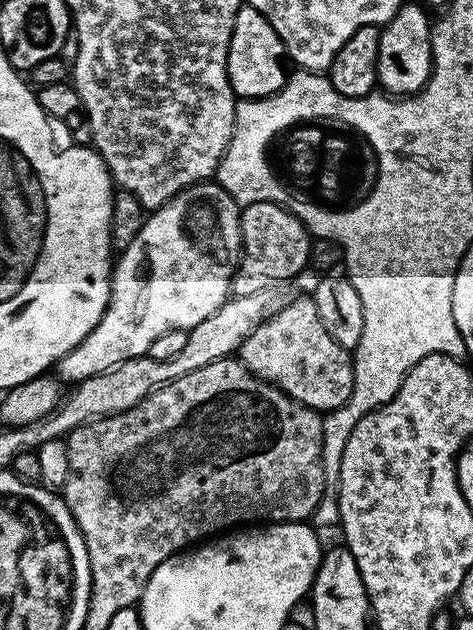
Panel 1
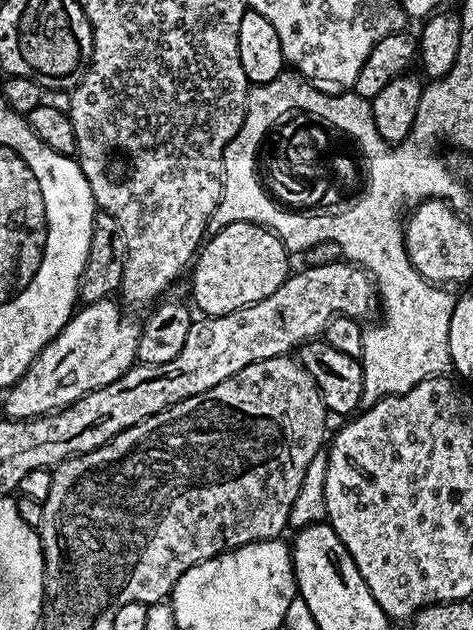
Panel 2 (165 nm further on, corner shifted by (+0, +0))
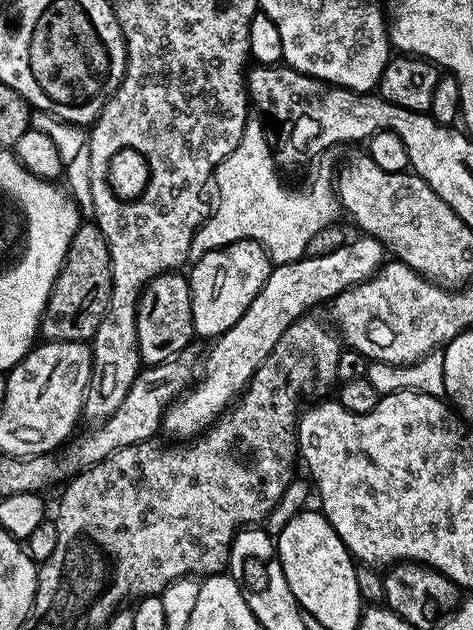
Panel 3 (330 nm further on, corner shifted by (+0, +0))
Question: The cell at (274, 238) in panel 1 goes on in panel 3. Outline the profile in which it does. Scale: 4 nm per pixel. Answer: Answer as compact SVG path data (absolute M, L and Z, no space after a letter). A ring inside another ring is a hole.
M239 240L225 248L207 252L202 259L195 261L191 268L188 285L192 291L193 333L197 337L215 338L230 330L230 326L234 326L234 322L238 322L238 318L246 314L250 302L254 302L258 290L262 290L266 282L270 261L268 253L258 242Z

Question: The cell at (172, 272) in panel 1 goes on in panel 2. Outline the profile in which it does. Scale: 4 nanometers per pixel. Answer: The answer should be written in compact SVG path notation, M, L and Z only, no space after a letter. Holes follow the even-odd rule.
M109 298L106 300L99 300L93 304L84 304L79 311L70 317L66 327L64 327L64 329L59 332L59 334L57 334L41 352L37 354L36 361L28 367L26 374L22 374L22 378L18 378L16 383L7 389L6 395L8 395L8 397L4 400L3 412L5 417L14 420L33 420L36 416L47 416L49 412L59 412L61 408L69 408L75 400L80 400L84 397L84 393L92 392L95 388L101 388L110 382L114 382L118 378L122 378L122 374L126 374L129 368L131 368L133 364L137 363L136 351L138 350L138 342L140 341L141 325L139 323L135 324L130 317L124 316L123 310L125 311L125 309L121 307L119 303L116 305L114 301L115 299Z

